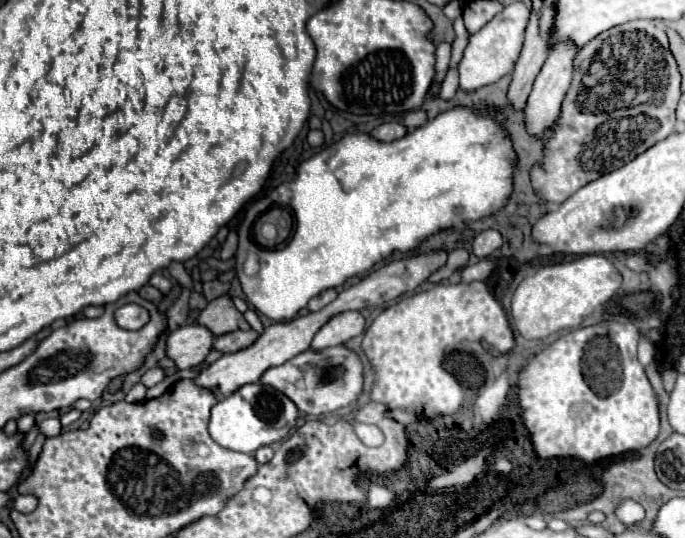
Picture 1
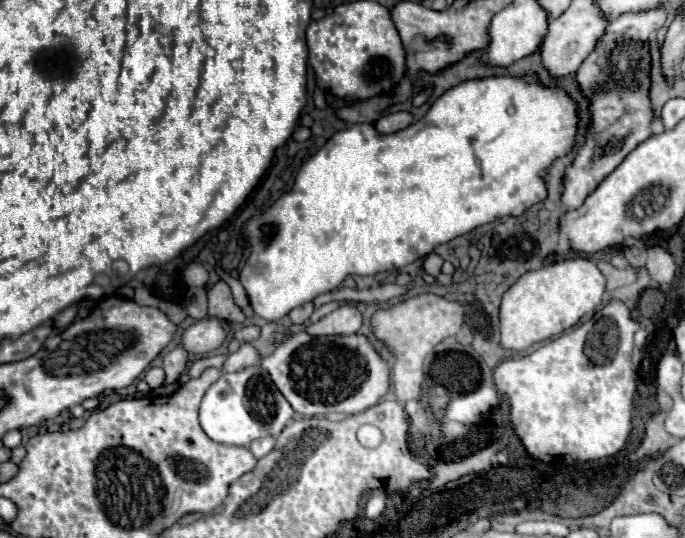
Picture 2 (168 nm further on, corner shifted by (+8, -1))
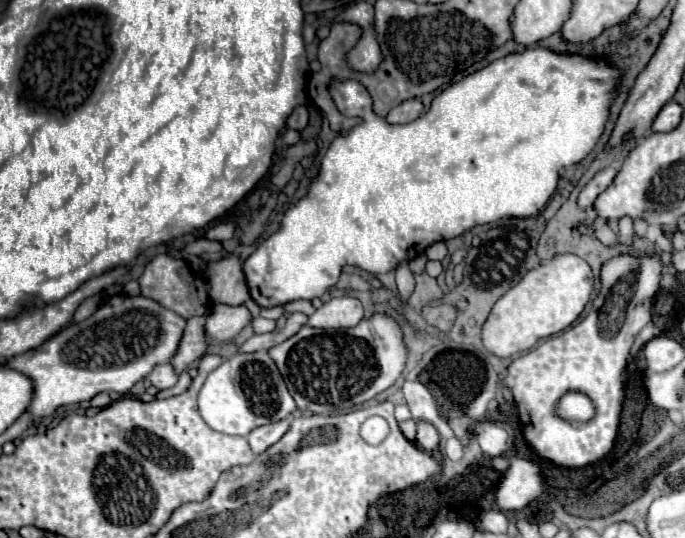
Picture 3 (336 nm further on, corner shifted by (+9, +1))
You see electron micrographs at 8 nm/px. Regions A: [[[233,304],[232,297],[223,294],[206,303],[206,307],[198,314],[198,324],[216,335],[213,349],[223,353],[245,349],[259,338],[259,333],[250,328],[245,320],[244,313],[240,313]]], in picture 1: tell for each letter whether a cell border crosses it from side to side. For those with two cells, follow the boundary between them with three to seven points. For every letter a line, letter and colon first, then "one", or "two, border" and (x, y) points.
A: two, border (250, 328), (231, 330), (216, 336)

